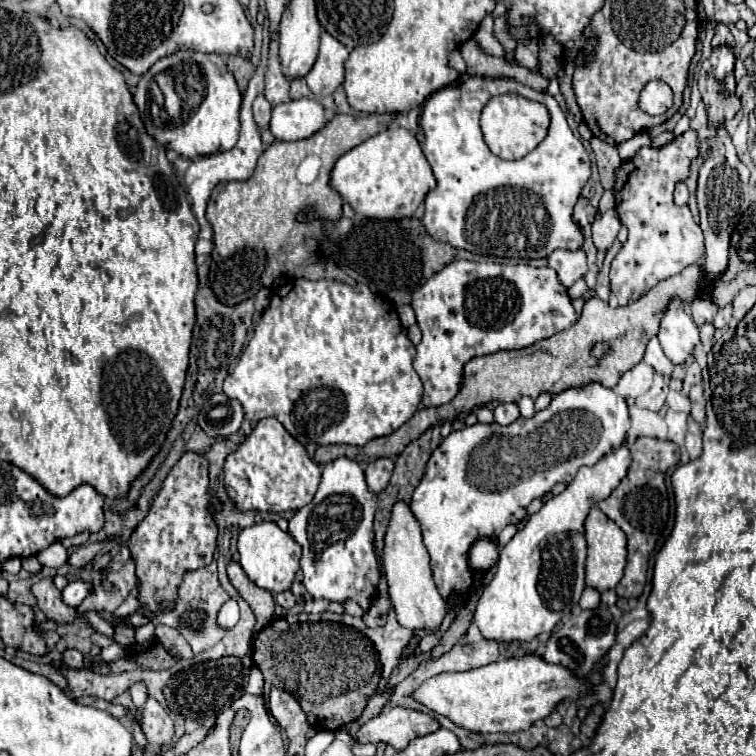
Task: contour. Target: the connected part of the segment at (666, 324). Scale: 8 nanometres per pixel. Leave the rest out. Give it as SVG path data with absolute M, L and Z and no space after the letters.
M679 297L669 301L657 337L673 363L683 363L699 343L699 327L693 323L687 305Z

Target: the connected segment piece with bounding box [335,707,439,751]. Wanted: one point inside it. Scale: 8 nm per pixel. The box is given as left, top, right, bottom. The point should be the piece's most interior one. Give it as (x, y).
(397, 727)

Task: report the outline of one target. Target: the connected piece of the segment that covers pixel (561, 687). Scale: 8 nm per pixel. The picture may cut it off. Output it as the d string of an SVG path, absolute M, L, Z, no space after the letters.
M525 655L465 673L435 675L423 681L413 699L473 733L513 733L529 729L537 719L545 719L561 699L577 699L583 685L585 679L575 679L565 667L545 663L537 655Z

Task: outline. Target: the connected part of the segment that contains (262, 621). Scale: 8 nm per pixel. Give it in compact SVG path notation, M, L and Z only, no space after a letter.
M235 561L227 565L227 575L229 575L231 585L237 589L237 593L247 601L247 605L255 613L257 627L267 627L273 617L273 611L275 611L273 595L269 591L261 591L259 587L255 587L249 581L249 577L241 571L241 565Z

